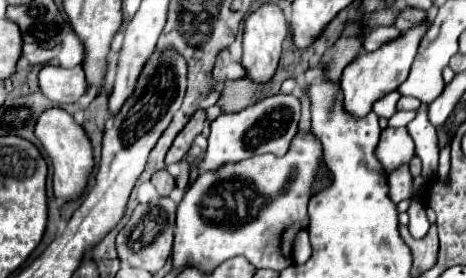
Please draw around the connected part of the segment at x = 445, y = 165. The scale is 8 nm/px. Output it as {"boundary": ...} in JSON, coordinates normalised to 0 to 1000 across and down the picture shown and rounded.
{"boundary":[[[966,525],[944,540],[944,612],[940,612],[940,633],[944,633],[948,655],[957,655],[961,619],[966,619]]]}

